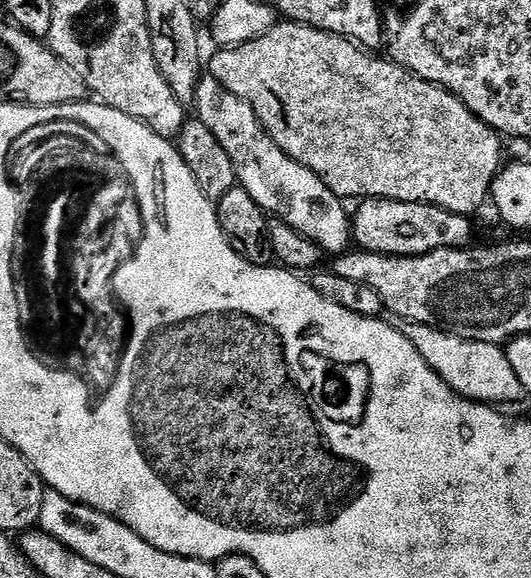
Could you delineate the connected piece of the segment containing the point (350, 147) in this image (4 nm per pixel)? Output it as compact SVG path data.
M279 22L271 32L266 32L261 38L257 38L253 42L245 42L239 44L235 48L219 48L216 51L216 56L209 60L209 74L221 86L225 86L225 90L229 90L229 94L233 94L237 98L241 98L245 102L249 102L253 106L253 110L257 114L257 118L261 122L263 129L269 134L269 138L273 138L273 142L277 142L277 146L281 146L281 150L285 150L285 154L289 154L289 158L293 158L301 166L305 166L309 170L313 170L325 182L325 186L329 186L329 190L333 190L333 194L337 194L341 198L346 198L348 201L358 201L360 198L370 198L372 200L396 200L397 202L417 202L418 204L432 204L438 208L449 210L453 214L461 214L462 216L471 218L474 217L474 212L482 206L483 203L488 203L491 194L491 184L494 183L495 177L499 175L504 167L505 159L503 160L503 144L499 133L490 128L484 120L474 116L469 109L464 106L459 99L447 91L445 88L438 88L436 84L430 84L427 80L422 80L420 76L415 76L405 68L399 67L398 64L390 59L378 60L378 55L372 54L370 51L364 50L355 41L347 39L346 36L335 36L332 32L322 32L319 28L308 28L305 24L296 24L294 22Z

